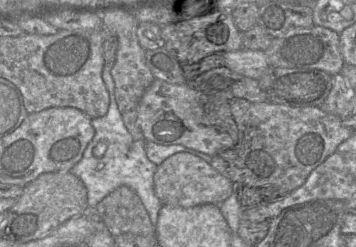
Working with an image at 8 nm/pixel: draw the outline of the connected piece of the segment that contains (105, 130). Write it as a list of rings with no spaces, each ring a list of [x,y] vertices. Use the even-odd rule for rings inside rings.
[[[104,63],[102,78],[109,93],[110,103],[104,116],[93,118],[92,126],[95,134],[86,146],[82,158],[70,169],[79,177],[87,189],[87,203],[91,210],[115,188],[126,185],[132,188],[140,197],[151,223],[156,228],[158,214],[163,206],[154,191],[154,173],[157,165],[151,162],[145,152],[146,140],[135,140],[124,125],[114,95],[114,81],[111,68],[114,63]],[[99,142],[107,144],[107,149],[102,157],[95,157],[93,150]]]

